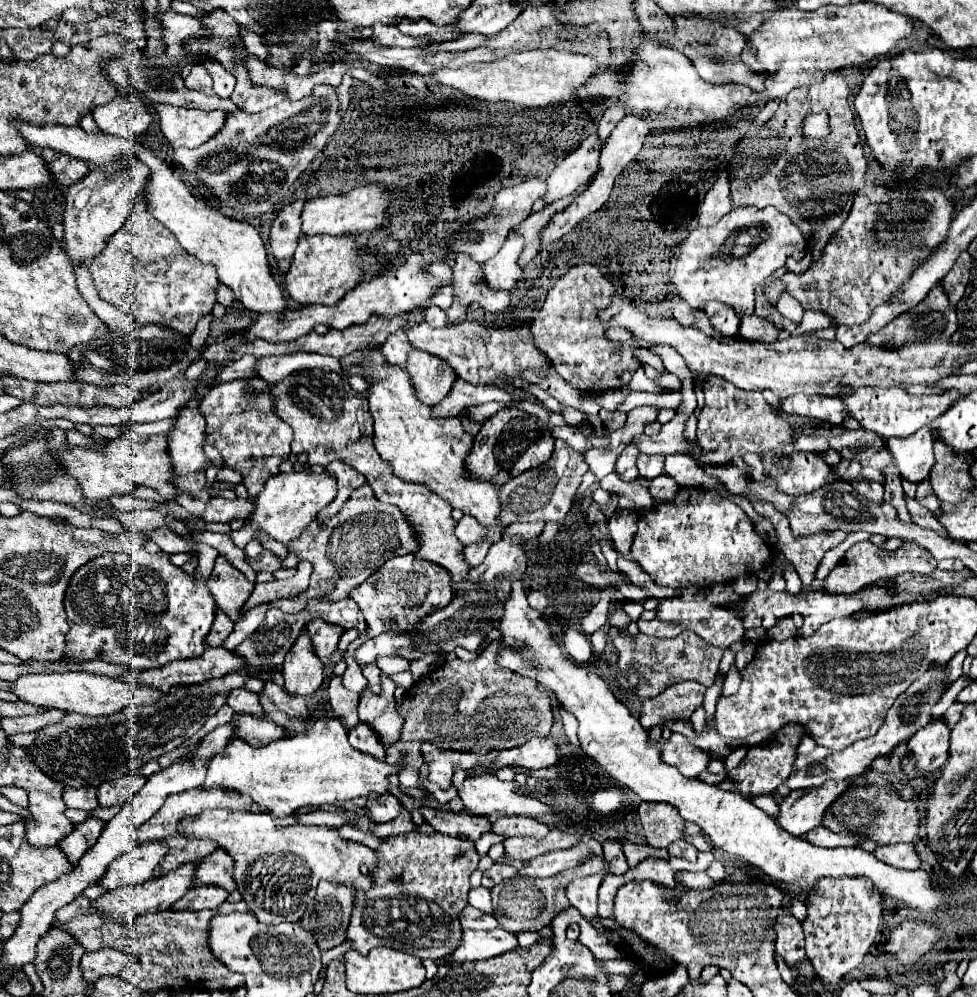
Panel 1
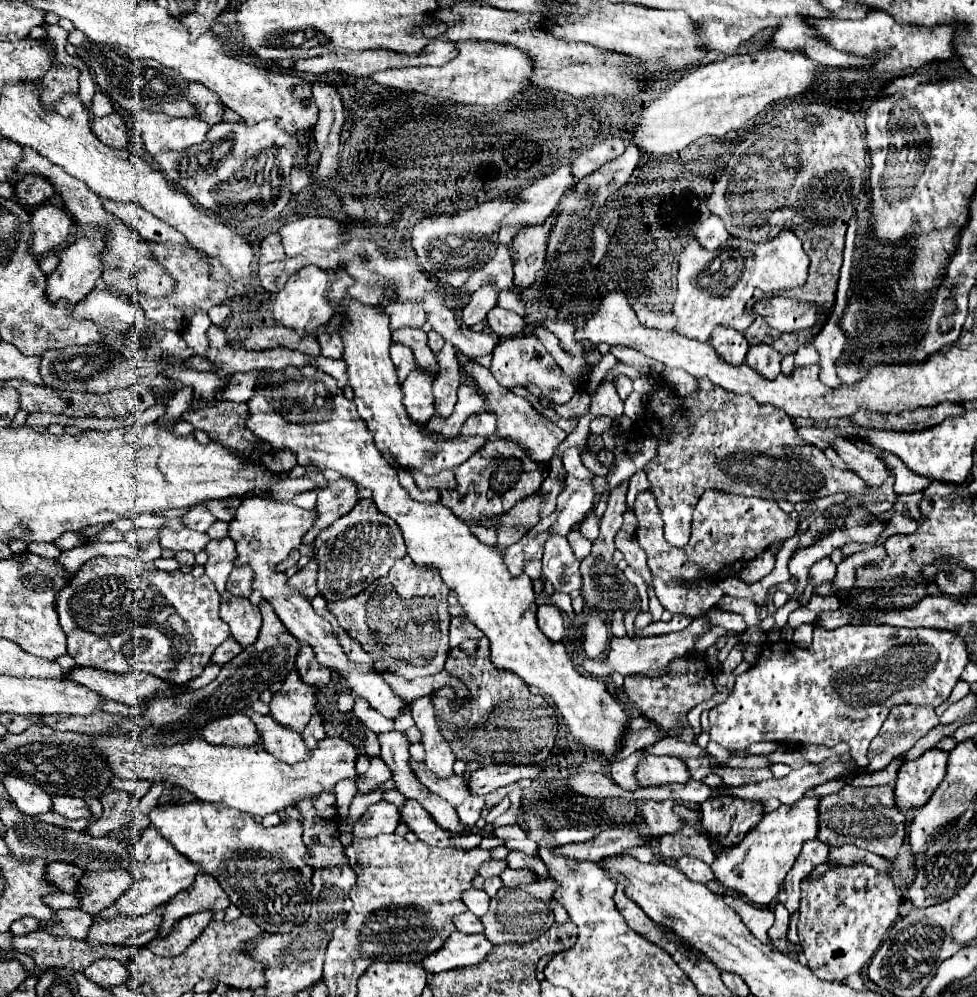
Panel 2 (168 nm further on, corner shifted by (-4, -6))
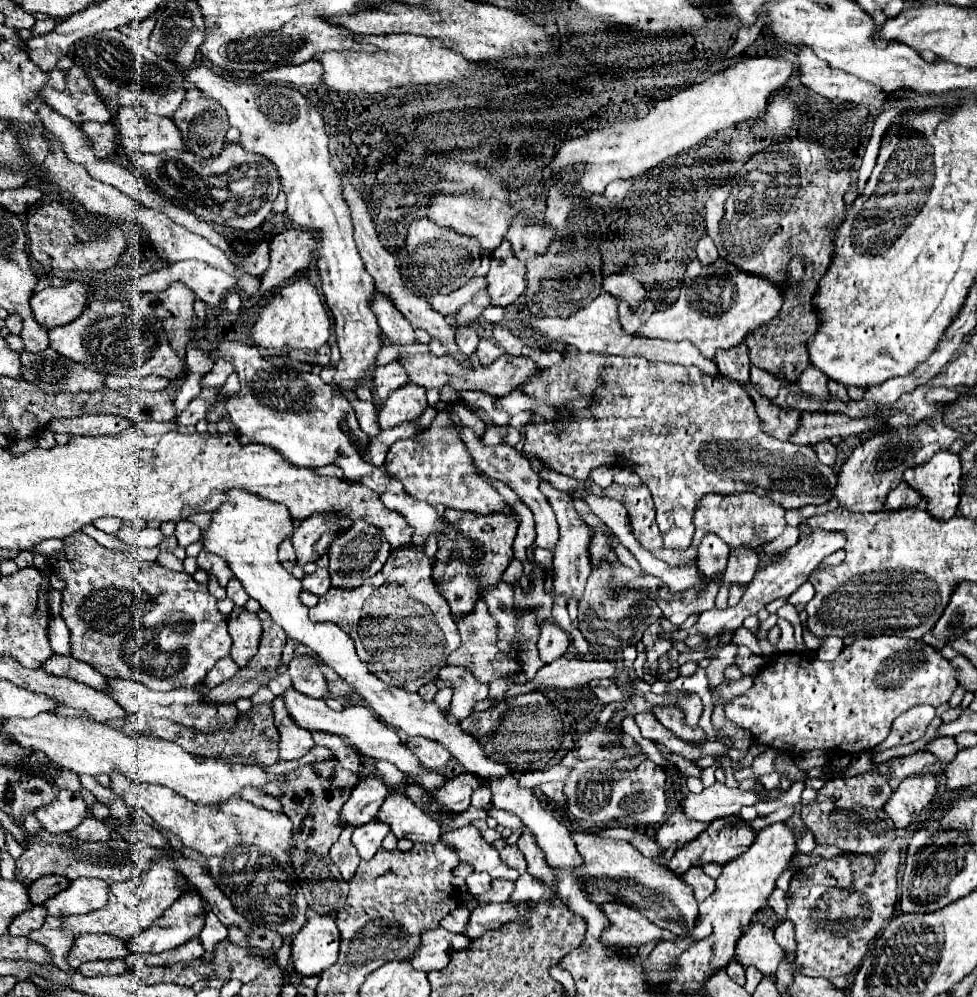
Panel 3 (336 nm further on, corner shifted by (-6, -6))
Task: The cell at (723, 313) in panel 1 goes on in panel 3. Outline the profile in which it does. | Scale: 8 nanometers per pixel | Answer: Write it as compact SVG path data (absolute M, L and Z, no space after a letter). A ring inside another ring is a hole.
M743 342L729 350L717 350L715 364L725 378L735 380L739 384L749 382L749 366L751 366L749 364L749 348Z

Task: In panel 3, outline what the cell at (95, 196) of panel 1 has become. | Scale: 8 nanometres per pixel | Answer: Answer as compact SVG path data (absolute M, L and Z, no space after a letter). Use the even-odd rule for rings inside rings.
M65 282L61 288L47 286L41 292L35 292L31 298L35 320L45 330L73 322L87 304L87 288L85 282Z

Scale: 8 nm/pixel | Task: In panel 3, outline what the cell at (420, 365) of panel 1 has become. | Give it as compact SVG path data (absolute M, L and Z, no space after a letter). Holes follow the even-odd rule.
M407 382L405 386L393 390L389 398L381 404L381 410L377 412L377 422L381 428L393 428L403 422L411 422L417 416L423 414L427 408L425 388Z

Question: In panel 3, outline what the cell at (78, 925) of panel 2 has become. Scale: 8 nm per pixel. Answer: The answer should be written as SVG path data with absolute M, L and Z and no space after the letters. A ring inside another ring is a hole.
M47 918L45 924L43 924L37 932L31 932L27 938L29 938L31 942L41 944L45 950L49 950L51 962L53 962L57 968L69 972L71 968L69 968L69 964L65 962L65 956L67 956L67 952L69 952L71 946L73 946L73 936L69 936L69 934L65 934L65 932L59 930L61 922L63 922L61 918Z

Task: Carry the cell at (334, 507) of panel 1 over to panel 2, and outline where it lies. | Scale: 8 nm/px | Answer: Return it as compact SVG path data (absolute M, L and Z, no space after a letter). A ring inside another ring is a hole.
M347 476L329 482L325 488L317 492L317 522L309 528L309 532L303 536L303 544L311 544L315 536L325 530L329 524L333 524L337 518L351 512L351 508L359 502L357 498L357 486L353 480L347 480Z

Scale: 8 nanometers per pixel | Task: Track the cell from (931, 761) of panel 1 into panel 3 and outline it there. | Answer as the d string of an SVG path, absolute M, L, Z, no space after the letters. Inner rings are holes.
M909 776L899 784L883 810L893 820L897 830L907 828L935 800L935 794L937 780L933 776Z

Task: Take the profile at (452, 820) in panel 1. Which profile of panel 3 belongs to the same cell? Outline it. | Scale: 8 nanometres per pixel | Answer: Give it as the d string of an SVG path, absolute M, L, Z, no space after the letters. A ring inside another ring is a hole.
M389 792L375 818L383 824L389 824L391 832L399 840L407 838L411 842L429 844L439 840L439 824L419 806L415 806L403 792Z

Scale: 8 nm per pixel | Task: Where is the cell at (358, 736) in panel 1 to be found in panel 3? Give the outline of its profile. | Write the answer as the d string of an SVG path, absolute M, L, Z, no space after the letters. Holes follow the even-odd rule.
M379 776L361 778L361 782L353 788L351 798L345 802L341 810L341 826L357 828L373 820L381 808L381 802L387 796L387 788Z

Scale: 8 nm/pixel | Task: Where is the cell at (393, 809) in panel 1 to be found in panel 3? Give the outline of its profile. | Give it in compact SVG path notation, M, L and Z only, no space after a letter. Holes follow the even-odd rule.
M371 820L365 826L359 826L353 830L353 846L357 848L357 854L363 860L371 860L373 854L381 848L383 838L389 834L389 826L377 820Z

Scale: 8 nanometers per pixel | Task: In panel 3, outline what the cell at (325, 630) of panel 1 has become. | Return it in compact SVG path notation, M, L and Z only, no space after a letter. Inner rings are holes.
M311 656L293 658L287 672L293 678L293 688L297 688L301 694L311 698L323 698L327 694L327 680Z

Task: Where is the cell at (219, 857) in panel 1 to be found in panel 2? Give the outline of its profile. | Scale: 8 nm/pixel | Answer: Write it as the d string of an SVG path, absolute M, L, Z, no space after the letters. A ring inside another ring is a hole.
M199 872L199 876L195 876L187 892L179 892L175 900L167 902L159 934L161 936L167 934L173 928L173 924L183 916L189 916L201 910L225 910L229 904L231 900L223 892L221 884L215 882L215 876L207 876L207 872Z

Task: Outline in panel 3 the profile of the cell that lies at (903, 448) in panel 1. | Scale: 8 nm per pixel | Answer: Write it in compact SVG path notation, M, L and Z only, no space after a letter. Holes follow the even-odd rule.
M901 482L897 488L893 488L889 494L887 494L887 500L885 500L885 510L889 512L897 512L897 510L903 510L903 508L917 508L921 502L921 496L905 482Z

